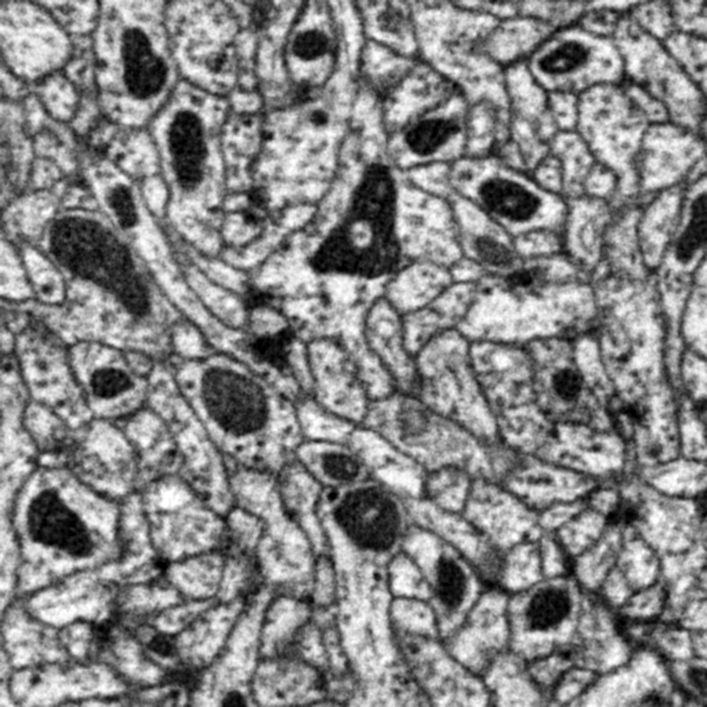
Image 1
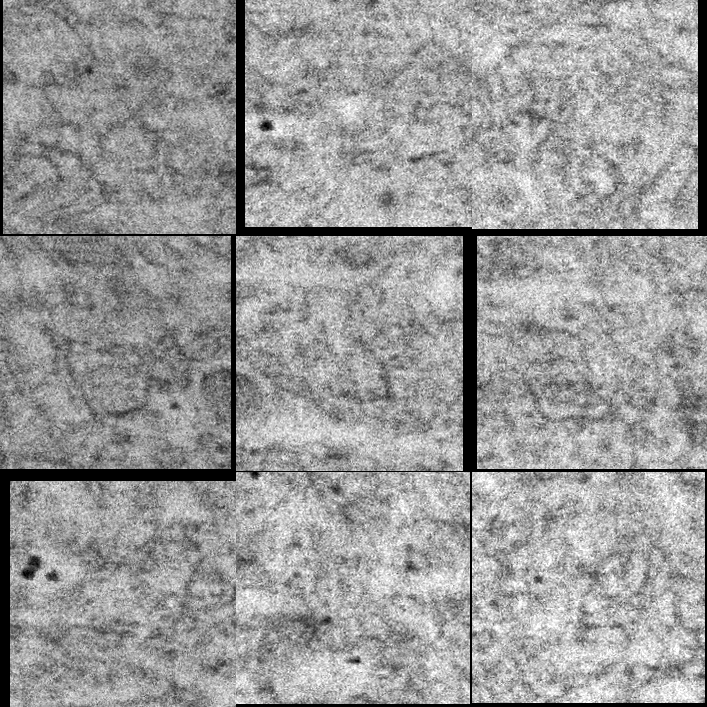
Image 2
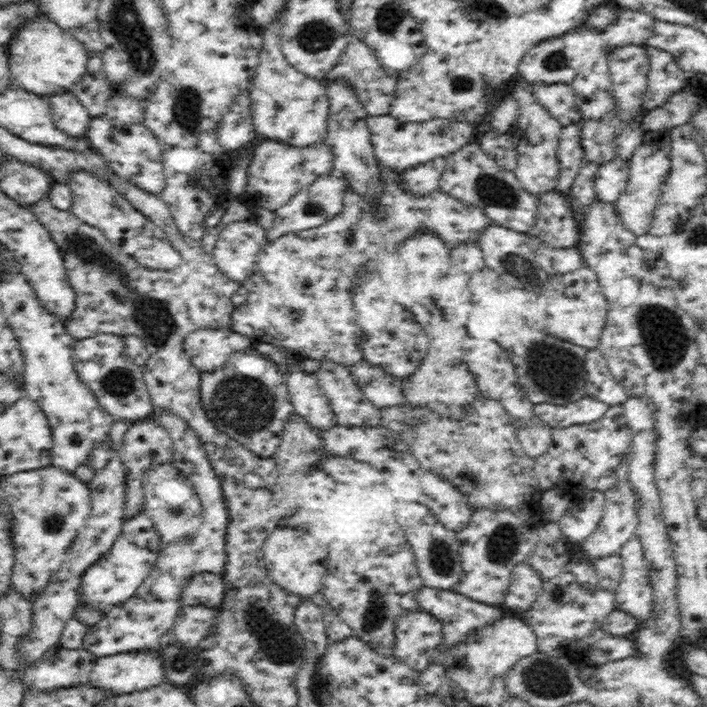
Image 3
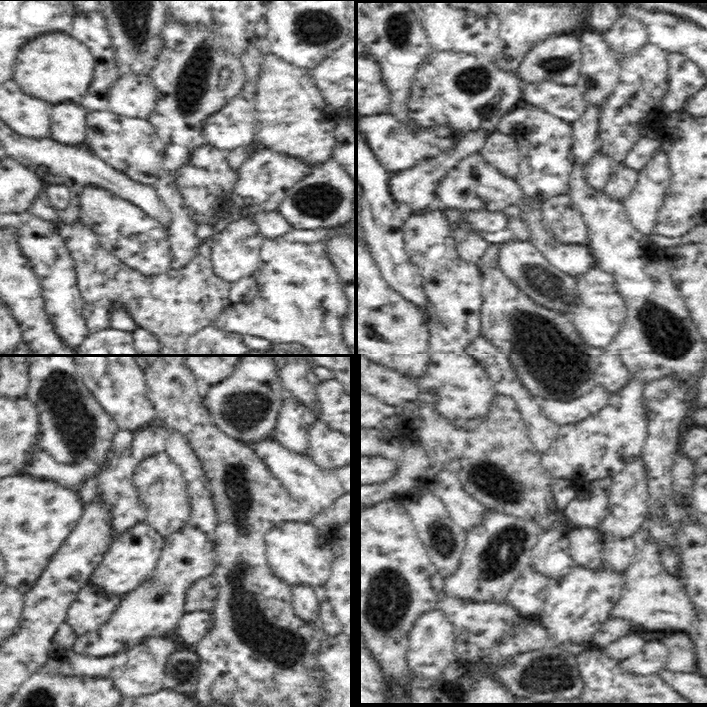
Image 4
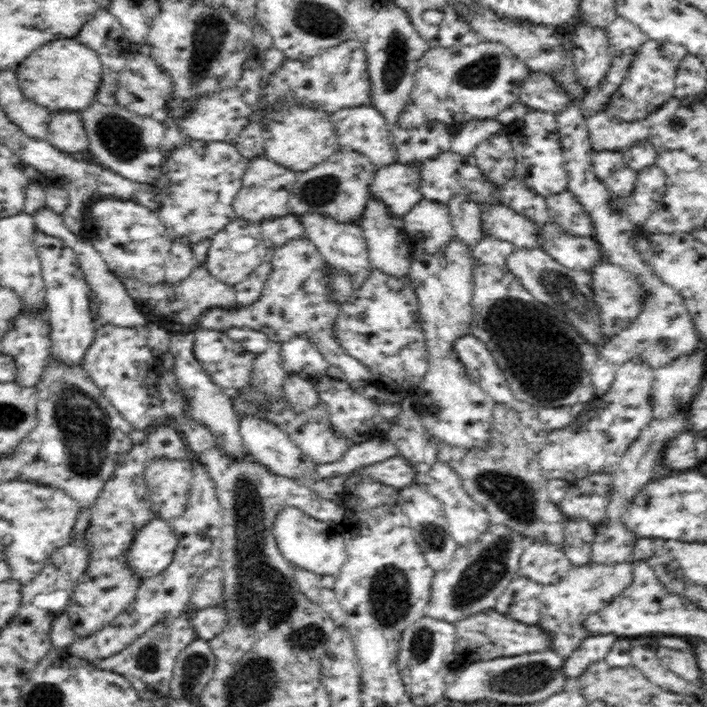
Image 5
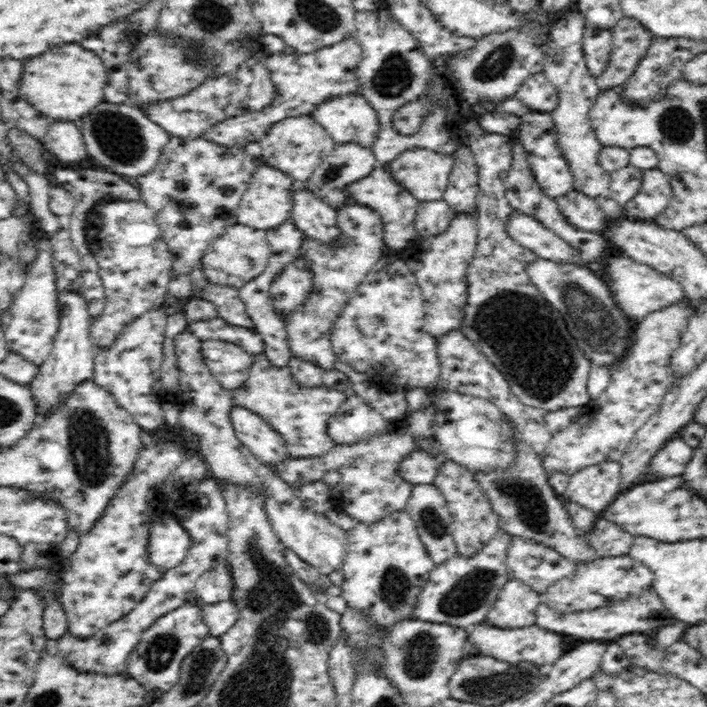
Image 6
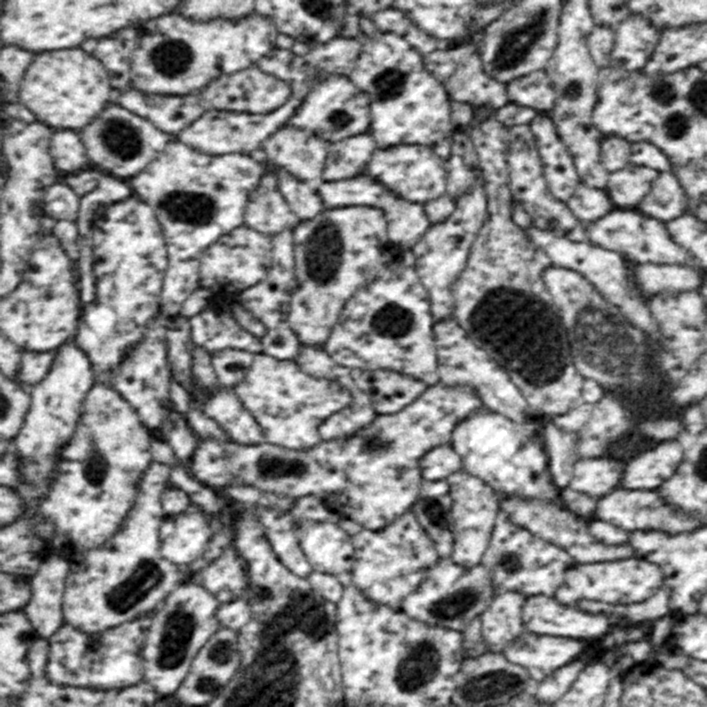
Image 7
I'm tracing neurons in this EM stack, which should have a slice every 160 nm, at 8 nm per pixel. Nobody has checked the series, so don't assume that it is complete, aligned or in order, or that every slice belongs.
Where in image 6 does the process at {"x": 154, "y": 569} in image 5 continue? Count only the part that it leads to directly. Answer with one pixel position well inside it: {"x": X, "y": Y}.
{"x": 168, "y": 541}

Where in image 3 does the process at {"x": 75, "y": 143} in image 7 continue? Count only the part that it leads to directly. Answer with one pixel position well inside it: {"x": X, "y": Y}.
{"x": 71, "y": 117}

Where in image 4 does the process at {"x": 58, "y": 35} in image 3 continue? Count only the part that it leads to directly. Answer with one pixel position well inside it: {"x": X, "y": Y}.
{"x": 56, "y": 67}

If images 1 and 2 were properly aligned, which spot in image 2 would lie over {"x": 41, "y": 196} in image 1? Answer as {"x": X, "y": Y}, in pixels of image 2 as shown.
{"x": 43, "y": 194}

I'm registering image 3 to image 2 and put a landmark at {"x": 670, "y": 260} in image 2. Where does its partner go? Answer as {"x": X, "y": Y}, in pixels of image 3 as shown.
{"x": 665, "y": 263}

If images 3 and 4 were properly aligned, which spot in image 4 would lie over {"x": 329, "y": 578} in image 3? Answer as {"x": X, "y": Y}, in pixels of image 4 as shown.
{"x": 325, "y": 581}

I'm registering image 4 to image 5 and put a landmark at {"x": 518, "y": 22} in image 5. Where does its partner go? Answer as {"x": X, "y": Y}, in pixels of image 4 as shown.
{"x": 522, "y": 25}

